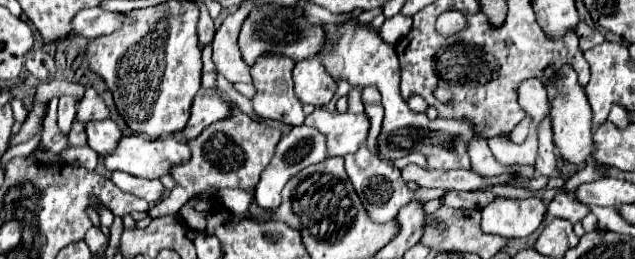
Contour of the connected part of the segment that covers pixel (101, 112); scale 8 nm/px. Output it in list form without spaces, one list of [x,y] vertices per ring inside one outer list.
[[[87,88],[85,96],[81,98],[79,108],[77,108],[77,120],[89,122],[89,120],[105,120],[105,118],[109,118],[109,110],[107,110],[105,102],[93,88]]]

